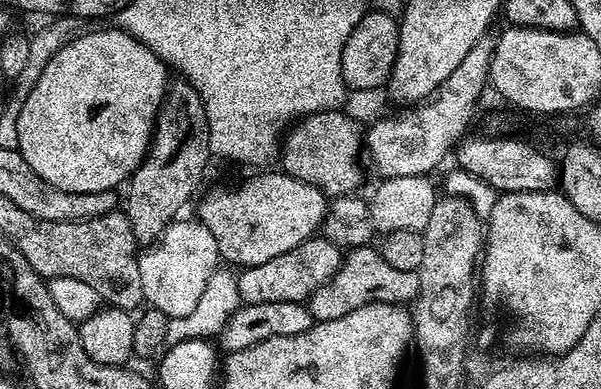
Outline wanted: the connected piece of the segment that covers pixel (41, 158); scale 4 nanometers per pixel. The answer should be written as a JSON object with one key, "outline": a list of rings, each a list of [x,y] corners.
{"outline":[[[120,28],[112,29],[93,30],[90,34],[78,33],[70,38],[61,50],[55,52],[43,70],[42,76],[39,77],[39,82],[35,84],[35,88],[27,96],[22,114],[18,118],[18,149],[23,160],[27,160],[27,164],[31,164],[31,168],[35,168],[35,172],[39,172],[39,176],[43,176],[43,180],[47,180],[47,184],[55,184],[55,188],[59,188],[63,192],[103,192],[104,190],[117,190],[120,187],[120,182],[128,183],[142,162],[145,161],[145,155],[153,141],[154,127],[159,117],[157,109],[160,106],[162,109],[163,103],[166,101],[166,63],[162,62],[161,57],[155,52],[151,52],[151,48],[144,46],[138,38],[133,38]]]}

